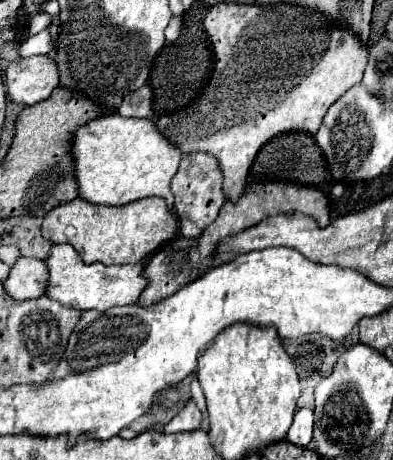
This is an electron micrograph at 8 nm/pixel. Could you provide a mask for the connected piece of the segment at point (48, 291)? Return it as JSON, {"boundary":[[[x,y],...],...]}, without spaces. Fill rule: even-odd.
{"boundary":[[[53,245],[47,259],[47,285],[45,285],[45,297],[69,305],[79,311],[107,311],[109,307],[117,305],[131,305],[133,301],[139,299],[141,291],[145,289],[145,279],[141,277],[143,263],[137,265],[85,265],[77,251],[71,245]]]}

